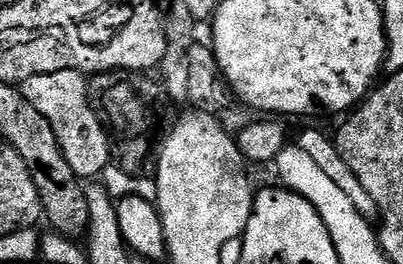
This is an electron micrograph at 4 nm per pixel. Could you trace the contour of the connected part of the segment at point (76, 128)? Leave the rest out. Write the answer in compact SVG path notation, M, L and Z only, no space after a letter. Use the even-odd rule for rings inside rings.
M78 70L39 74L19 83L18 89L38 112L42 112L42 116L46 116L46 120L50 120L50 128L54 128L54 136L58 136L58 144L66 160L70 160L70 168L74 168L81 180L99 179L96 177L109 169L113 161L112 142L88 103L88 78L85 75Z

